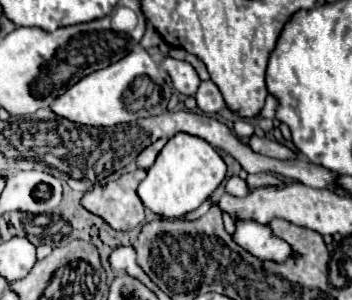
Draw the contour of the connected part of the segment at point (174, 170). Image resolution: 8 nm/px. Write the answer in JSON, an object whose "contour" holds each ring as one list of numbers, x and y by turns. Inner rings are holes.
{"contour":[[178,132,160,150,158,160,148,170,148,176,138,186,138,196,146,208,162,218,182,218,196,210,224,180,226,164,218,150,198,136]]}

